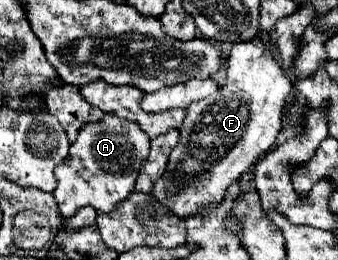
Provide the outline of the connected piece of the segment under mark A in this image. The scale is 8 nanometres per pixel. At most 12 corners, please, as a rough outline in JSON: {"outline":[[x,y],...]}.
{"outline":[[105,115],[59,163],[63,217],[113,211],[135,189],[149,137]]}

